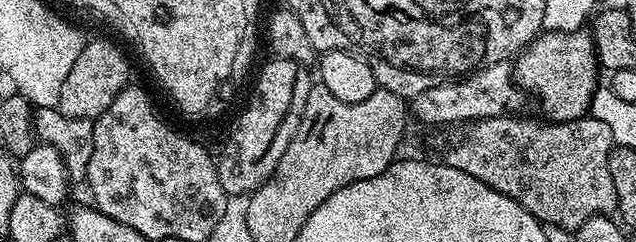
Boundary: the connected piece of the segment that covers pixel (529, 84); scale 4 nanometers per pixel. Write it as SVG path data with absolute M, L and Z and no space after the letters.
M587 31L549 32L536 39L514 60L516 87L533 96L548 122L570 122L589 115L592 96L596 93L598 65L591 35Z

